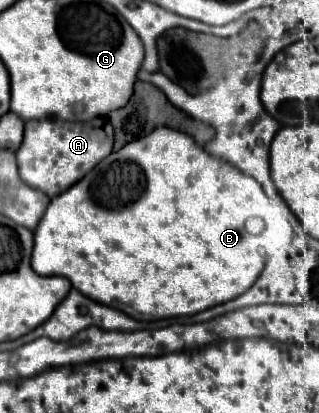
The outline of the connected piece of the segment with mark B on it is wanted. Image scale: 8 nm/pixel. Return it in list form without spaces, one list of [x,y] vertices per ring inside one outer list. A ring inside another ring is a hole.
[[[158,127],[150,135],[124,145],[116,153],[110,153],[82,181],[78,181],[66,193],[60,193],[58,197],[54,197],[50,201],[42,221],[38,223],[38,227],[34,231],[32,269],[42,277],[50,277],[50,275],[66,277],[84,297],[88,297],[96,303],[102,303],[106,307],[110,305],[112,309],[118,309],[138,321],[156,321],[156,319],[168,319],[168,317],[180,317],[180,315],[194,315],[208,307],[230,301],[230,299],[242,295],[246,289],[250,289],[250,285],[258,279],[258,275],[262,273],[264,263],[266,263],[262,238],[271,238],[270,244],[274,246],[276,233],[272,233],[272,229],[274,229],[272,225],[274,225],[272,223],[272,203],[270,203],[270,197],[264,193],[260,181],[254,181],[250,175],[234,169],[226,161],[212,157],[190,135],[170,129],[170,127]]]

